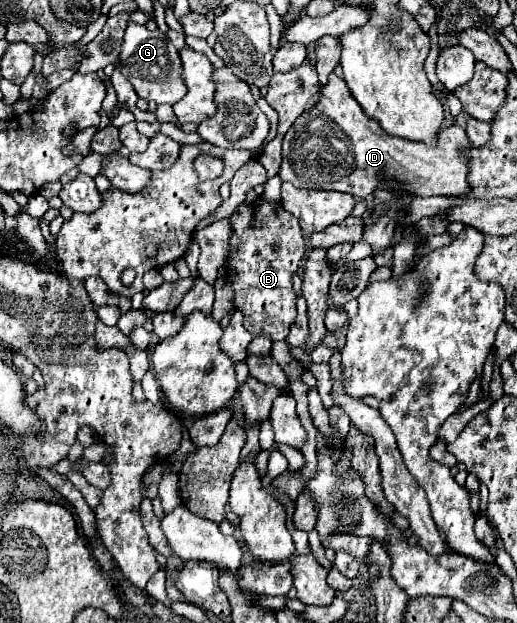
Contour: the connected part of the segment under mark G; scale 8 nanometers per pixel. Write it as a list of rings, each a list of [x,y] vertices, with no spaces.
[[[128,22],[122,42],[120,64],[122,64],[122,74],[128,78],[128,82],[142,100],[150,100],[156,104],[174,104],[186,94],[186,86],[182,84],[182,76],[180,76],[182,64],[178,50],[160,30],[150,32],[146,26]]]

